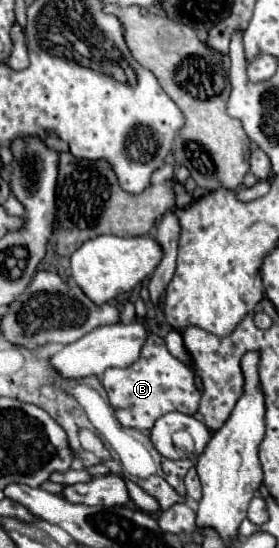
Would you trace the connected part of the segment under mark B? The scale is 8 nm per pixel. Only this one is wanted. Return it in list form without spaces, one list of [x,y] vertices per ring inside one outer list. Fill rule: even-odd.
[[[155,334],[147,338],[141,356],[135,364],[131,364],[129,368],[109,368],[103,374],[101,382],[107,390],[117,420],[125,428],[135,430],[151,430],[155,420],[167,412],[195,414],[201,400],[201,392],[195,386],[191,368],[175,356],[171,356],[171,352],[165,346],[165,340]]]

